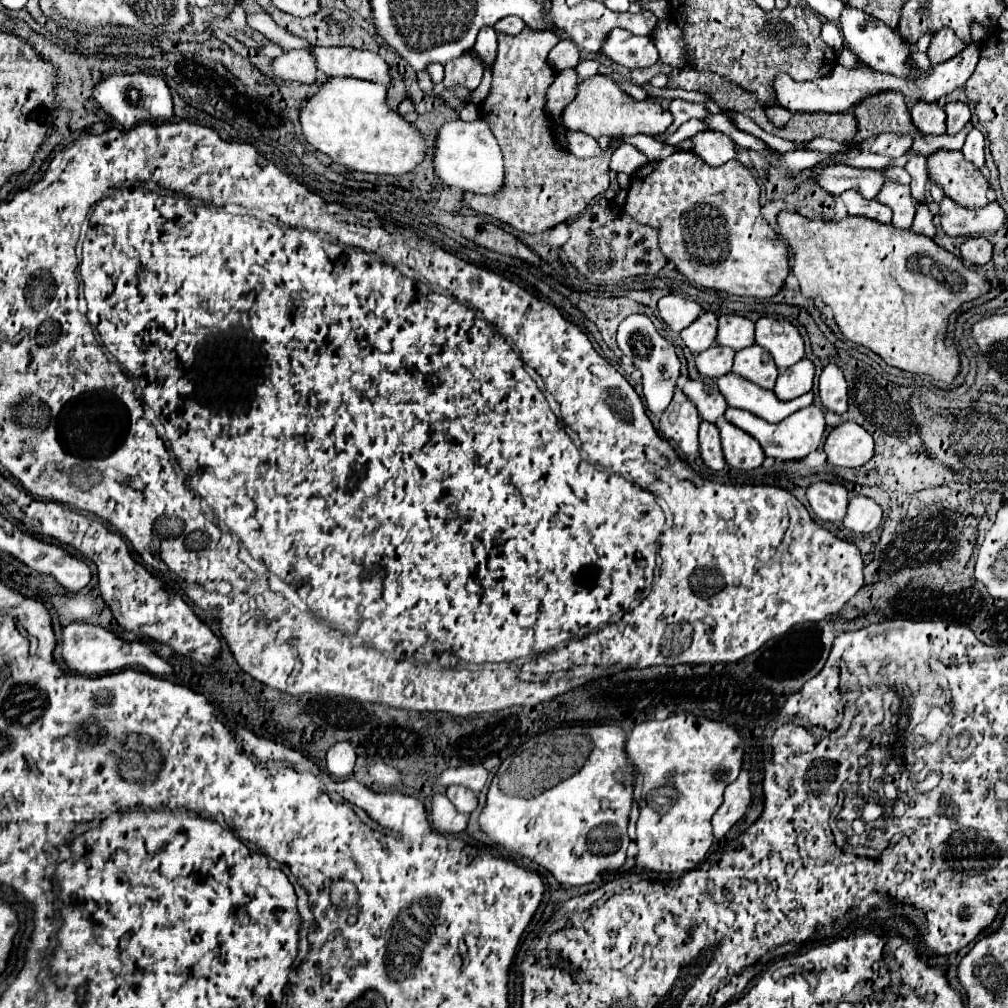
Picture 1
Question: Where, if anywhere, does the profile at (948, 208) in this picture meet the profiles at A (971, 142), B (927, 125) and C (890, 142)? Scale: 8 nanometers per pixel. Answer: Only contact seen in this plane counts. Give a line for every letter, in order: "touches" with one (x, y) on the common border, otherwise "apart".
A: apart
B: apart
C: apart

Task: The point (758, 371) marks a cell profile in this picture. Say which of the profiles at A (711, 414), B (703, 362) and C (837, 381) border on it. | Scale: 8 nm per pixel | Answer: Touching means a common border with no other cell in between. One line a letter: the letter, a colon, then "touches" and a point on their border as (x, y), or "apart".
A: apart
B: touches (733, 360)
C: apart

